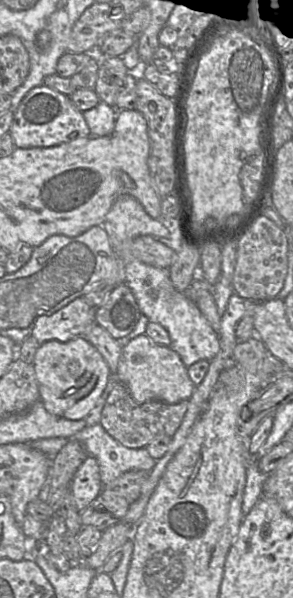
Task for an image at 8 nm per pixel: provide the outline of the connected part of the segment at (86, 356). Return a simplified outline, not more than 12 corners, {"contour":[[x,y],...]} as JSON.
{"contour":[[84,336],[39,344],[33,365],[51,414],[86,418],[111,375]]}

